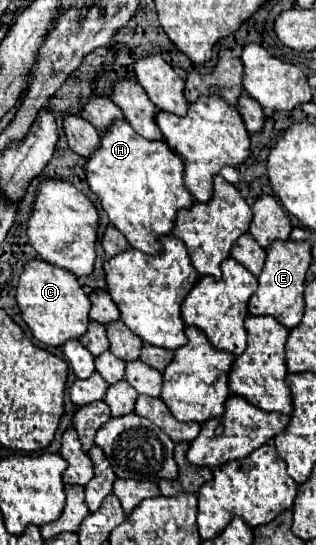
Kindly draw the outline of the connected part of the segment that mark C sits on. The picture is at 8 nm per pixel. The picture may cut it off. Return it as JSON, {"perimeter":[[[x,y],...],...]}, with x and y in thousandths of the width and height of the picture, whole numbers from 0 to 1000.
{"perimeter":[[[95,473],[76,481],[51,528],[51,554],[101,617],[146,635],[196,635],[209,624],[253,620],[272,609],[285,550],[247,510],[196,492],[133,481],[127,473]]]}

